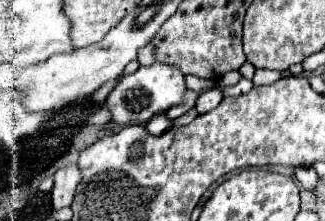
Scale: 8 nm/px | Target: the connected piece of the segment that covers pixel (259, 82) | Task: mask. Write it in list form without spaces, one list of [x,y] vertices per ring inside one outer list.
[[[256,70],[252,82],[254,82],[254,86],[268,86],[274,80],[280,80],[280,78],[282,78],[282,72],[276,72],[276,70]]]

